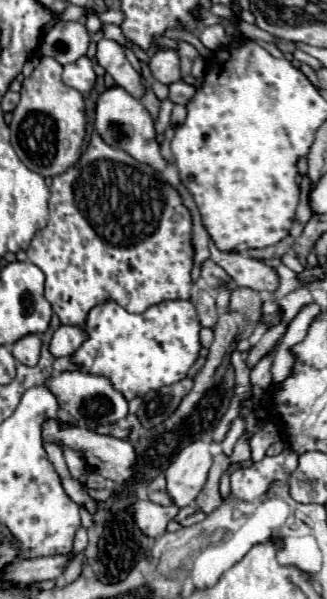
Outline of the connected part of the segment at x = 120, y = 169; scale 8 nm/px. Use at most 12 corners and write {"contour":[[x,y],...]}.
{"contour":[[92,135],[26,249],[62,325],[190,299],[192,219]]}

